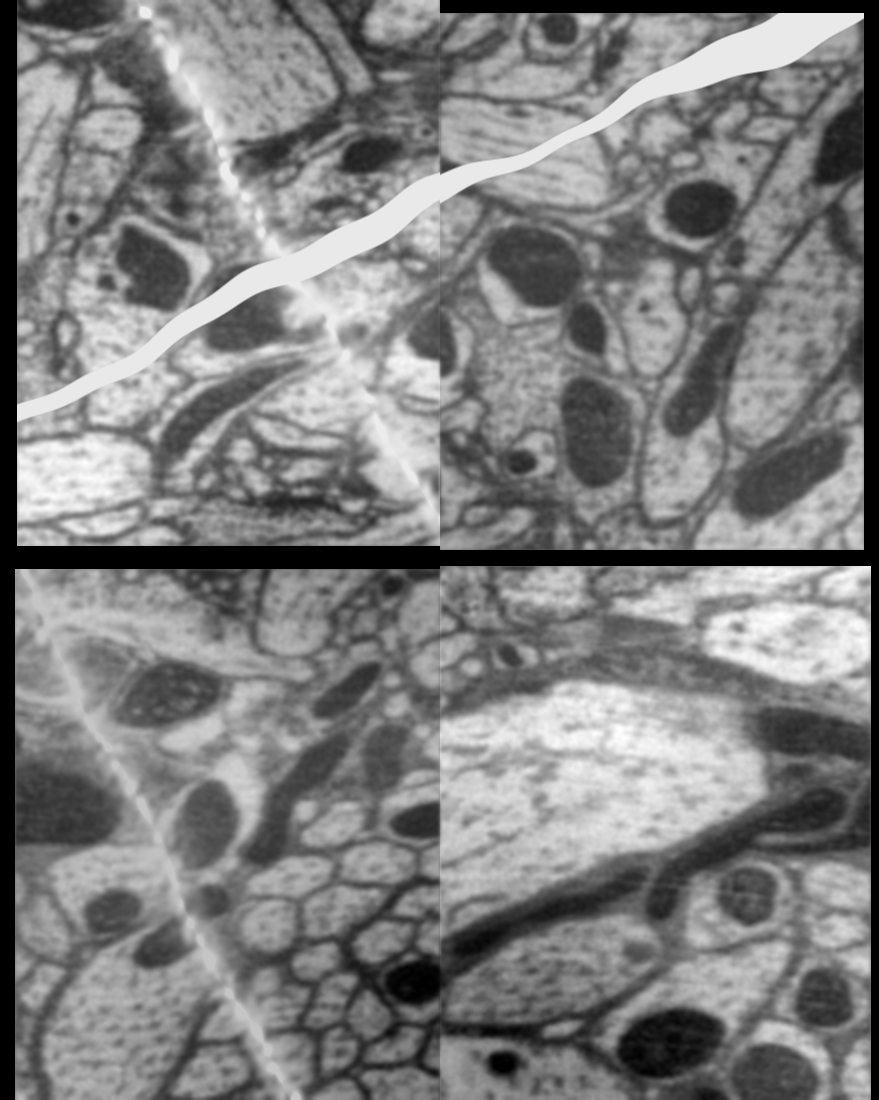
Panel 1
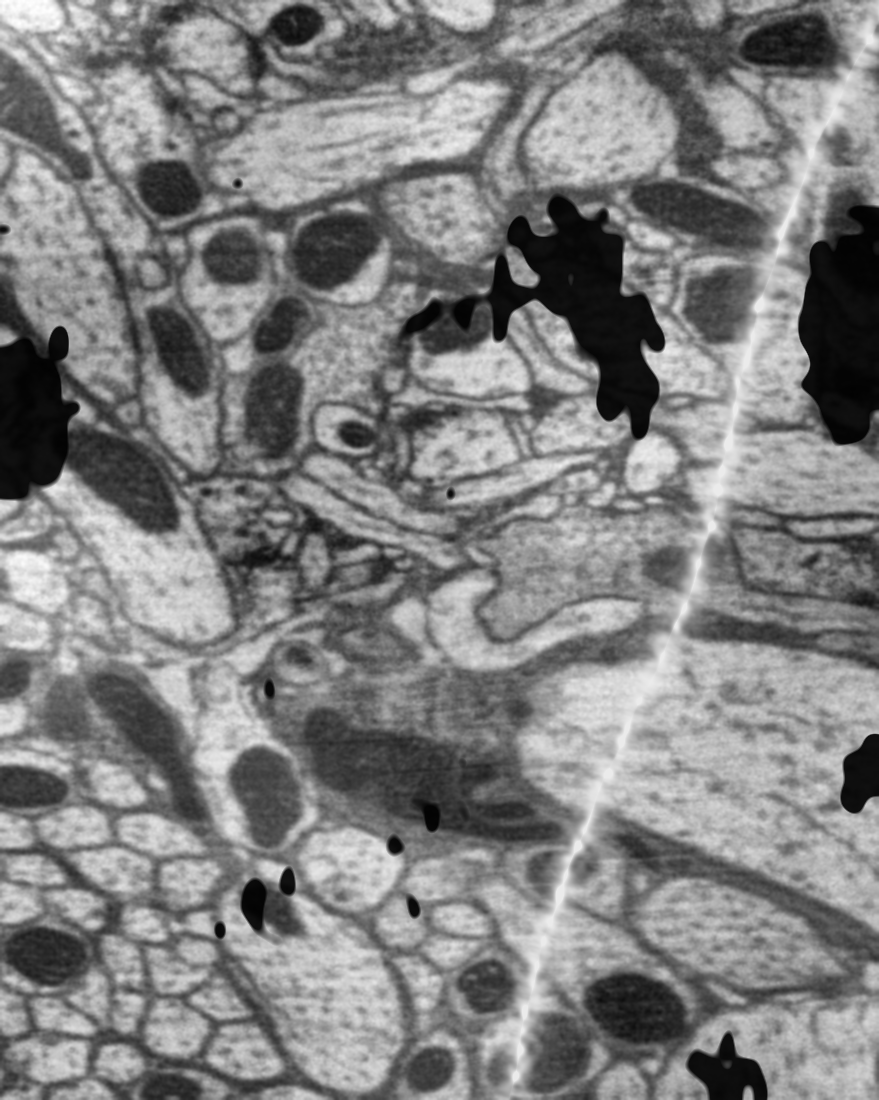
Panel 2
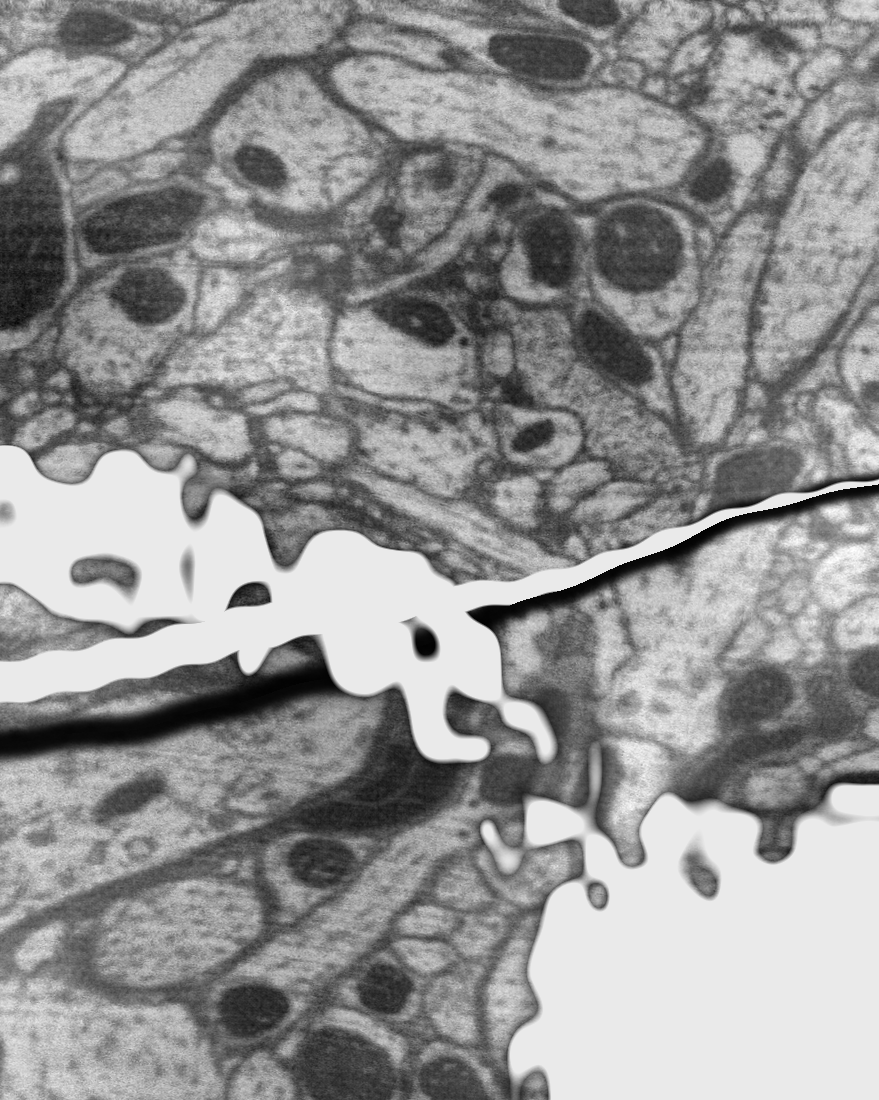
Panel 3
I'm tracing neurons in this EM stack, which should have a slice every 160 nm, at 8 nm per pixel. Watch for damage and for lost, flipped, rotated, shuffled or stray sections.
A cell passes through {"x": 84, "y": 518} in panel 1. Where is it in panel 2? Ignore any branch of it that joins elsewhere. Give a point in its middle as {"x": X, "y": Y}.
{"x": 827, "y": 528}

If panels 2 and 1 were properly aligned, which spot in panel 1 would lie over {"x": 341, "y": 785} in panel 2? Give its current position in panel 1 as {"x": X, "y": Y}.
{"x": 115, "y": 800}

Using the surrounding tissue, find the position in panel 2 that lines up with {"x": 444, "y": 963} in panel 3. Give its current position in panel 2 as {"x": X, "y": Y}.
{"x": 431, "y": 966}

